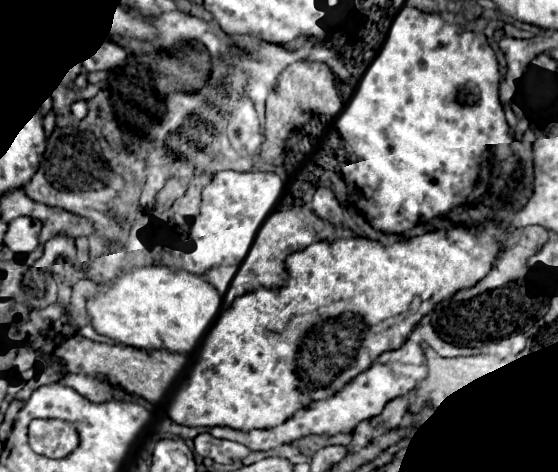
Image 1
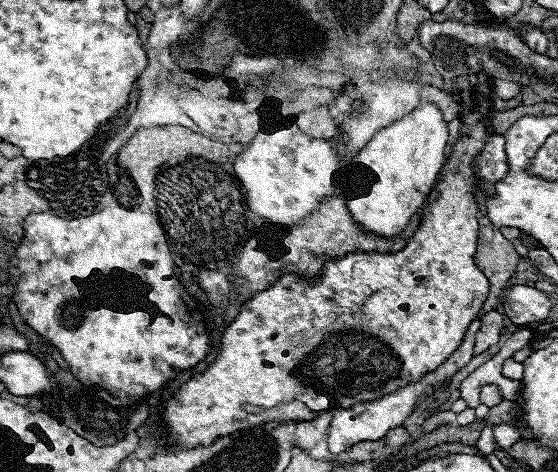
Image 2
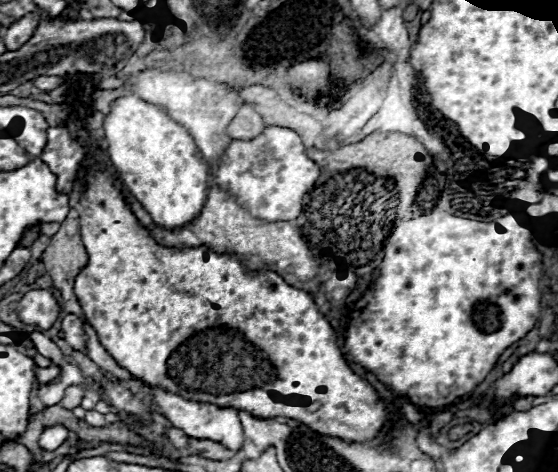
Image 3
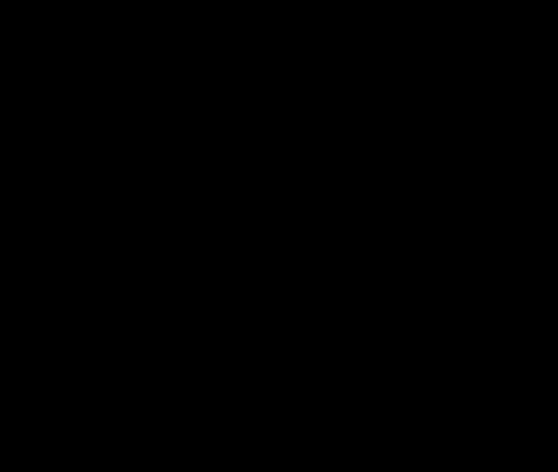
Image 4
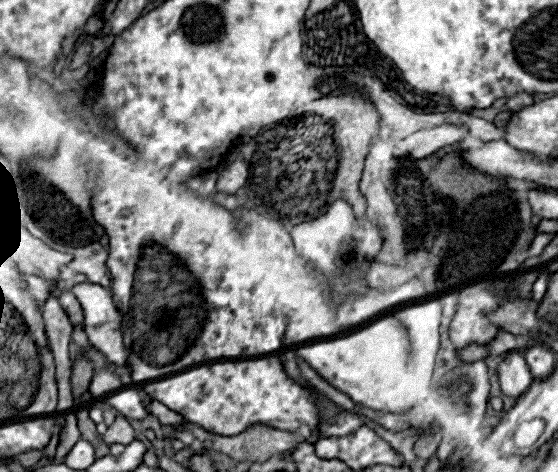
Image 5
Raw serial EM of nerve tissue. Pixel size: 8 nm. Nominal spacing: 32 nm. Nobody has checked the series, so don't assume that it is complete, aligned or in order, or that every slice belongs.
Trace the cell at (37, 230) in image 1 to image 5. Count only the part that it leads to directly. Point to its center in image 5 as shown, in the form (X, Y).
(514, 377)

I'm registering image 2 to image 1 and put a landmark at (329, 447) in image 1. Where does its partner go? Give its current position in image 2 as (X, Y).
(427, 418)

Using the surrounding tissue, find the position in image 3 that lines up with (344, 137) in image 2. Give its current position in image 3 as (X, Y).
(214, 135)

